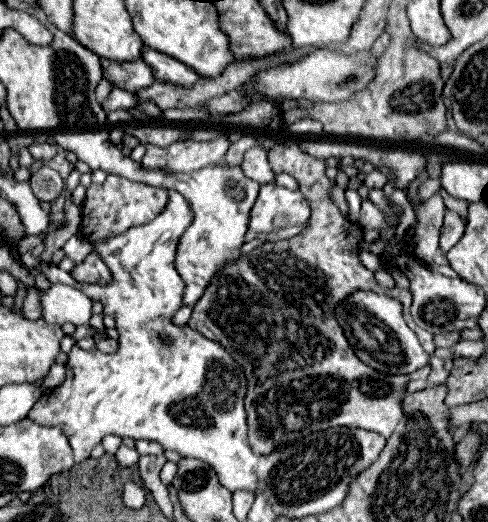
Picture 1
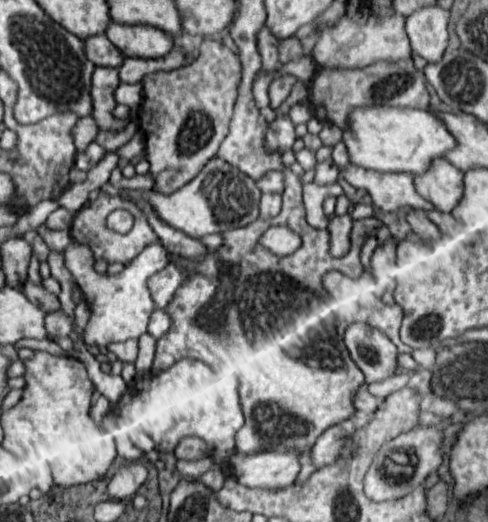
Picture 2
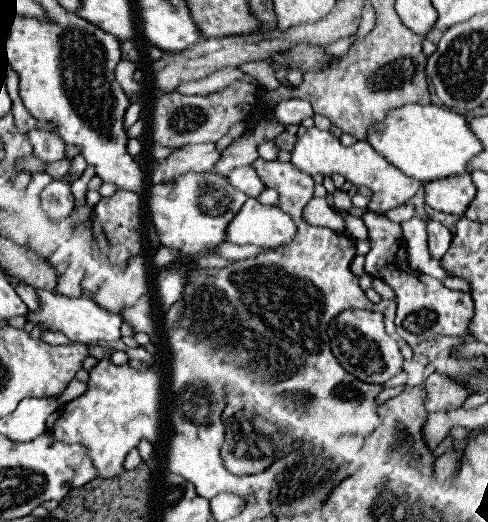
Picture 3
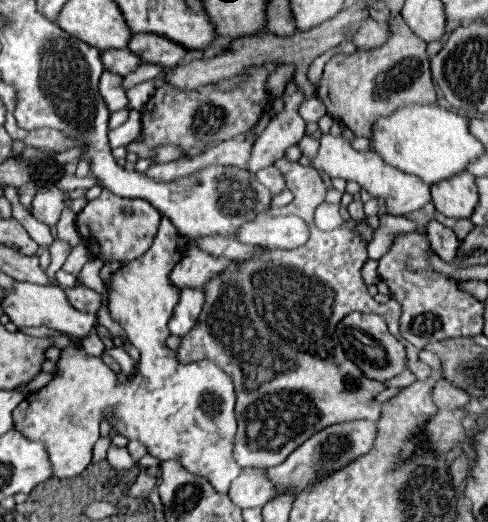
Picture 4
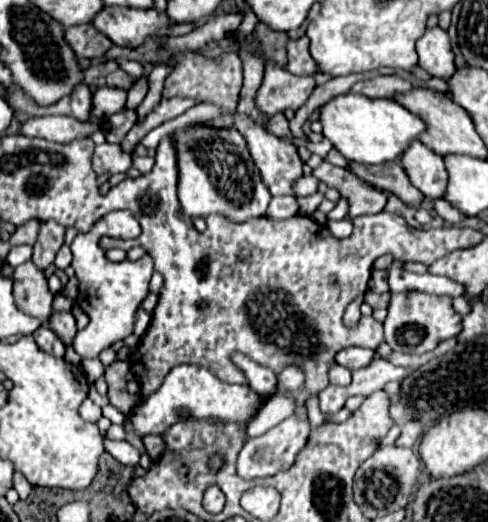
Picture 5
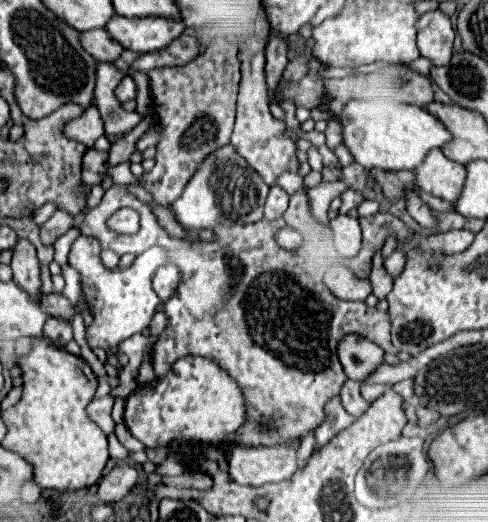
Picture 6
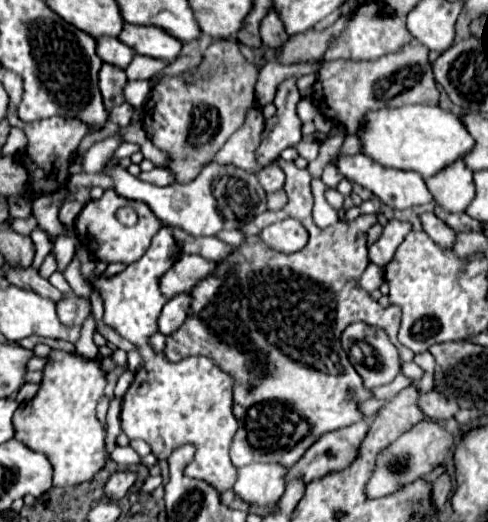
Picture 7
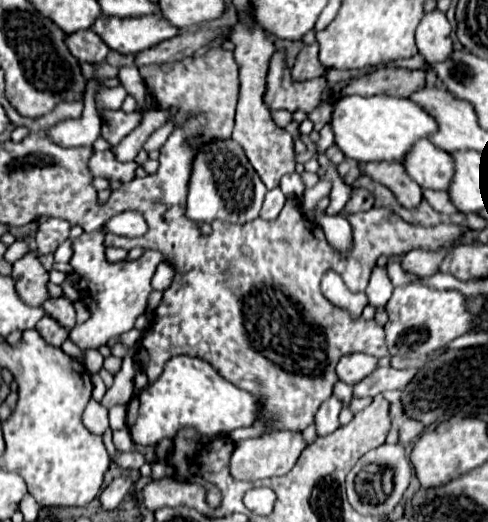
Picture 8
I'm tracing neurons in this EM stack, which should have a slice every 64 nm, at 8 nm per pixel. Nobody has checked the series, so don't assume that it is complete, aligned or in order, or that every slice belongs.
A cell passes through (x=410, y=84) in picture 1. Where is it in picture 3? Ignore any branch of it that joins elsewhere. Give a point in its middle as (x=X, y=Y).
(x=386, y=70)

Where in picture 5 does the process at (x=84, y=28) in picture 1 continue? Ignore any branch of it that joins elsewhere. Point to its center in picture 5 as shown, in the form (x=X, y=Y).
(x=72, y=2)

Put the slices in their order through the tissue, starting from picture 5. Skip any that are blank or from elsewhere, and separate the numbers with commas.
5, 8, 6, 2, 7, 4, 3, 1

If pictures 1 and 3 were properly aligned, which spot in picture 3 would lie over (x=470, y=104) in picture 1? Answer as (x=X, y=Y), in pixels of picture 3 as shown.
(x=456, y=80)

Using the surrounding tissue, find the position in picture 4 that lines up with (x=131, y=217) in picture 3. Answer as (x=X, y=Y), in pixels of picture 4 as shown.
(x=115, y=218)

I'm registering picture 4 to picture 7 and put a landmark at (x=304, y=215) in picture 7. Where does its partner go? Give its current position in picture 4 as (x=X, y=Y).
(x=308, y=215)

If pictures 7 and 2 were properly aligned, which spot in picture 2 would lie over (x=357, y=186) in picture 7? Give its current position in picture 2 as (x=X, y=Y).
(x=351, y=189)

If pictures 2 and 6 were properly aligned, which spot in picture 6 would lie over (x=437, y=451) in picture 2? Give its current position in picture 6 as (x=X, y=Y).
(x=431, y=454)

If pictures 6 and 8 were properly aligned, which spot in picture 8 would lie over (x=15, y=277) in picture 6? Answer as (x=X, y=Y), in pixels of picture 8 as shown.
(x=15, y=273)

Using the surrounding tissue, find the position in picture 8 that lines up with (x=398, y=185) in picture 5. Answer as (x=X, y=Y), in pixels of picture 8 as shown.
(x=393, y=179)

